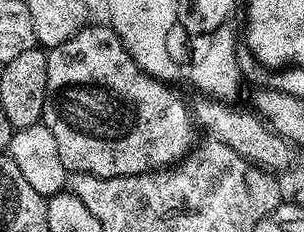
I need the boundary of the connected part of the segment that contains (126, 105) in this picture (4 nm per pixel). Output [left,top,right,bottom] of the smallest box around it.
[43,25,194,178]

